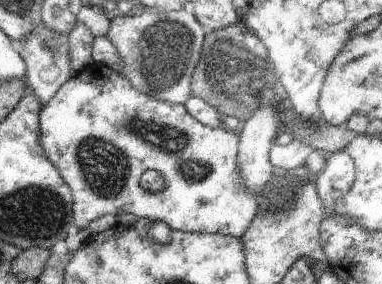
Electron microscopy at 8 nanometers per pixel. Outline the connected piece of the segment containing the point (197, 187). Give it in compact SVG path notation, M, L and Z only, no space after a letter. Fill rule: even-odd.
M95 64L86 68L84 72L76 73L71 76L56 91L56 94L41 107L39 112L40 142L44 147L45 155L48 157L60 173L62 180L70 187L73 198L73 220L76 226L82 228L88 227L88 224L96 218L105 214L118 215L120 213L132 213L137 218L165 222L171 229L184 231L187 233L212 233L217 235L230 235L231 237L241 238L241 236L250 228L251 222L255 219L259 211L255 196L243 185L240 171L237 165L237 154L239 147L239 136L234 134L224 125L215 129L203 125L193 116L188 114L184 105L169 103L168 101L156 100L153 96L137 91L132 83L120 73L109 71L106 74L100 74L100 67ZM147 170L158 171L165 180L165 187L158 192L151 193L140 186L140 179L143 172Z

